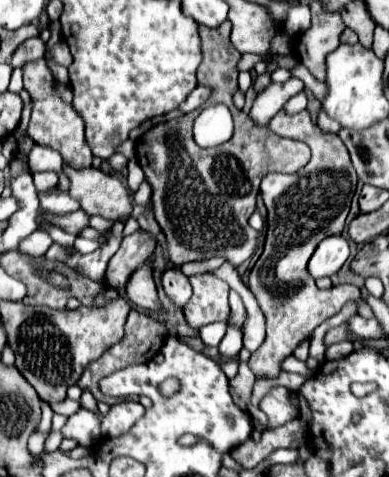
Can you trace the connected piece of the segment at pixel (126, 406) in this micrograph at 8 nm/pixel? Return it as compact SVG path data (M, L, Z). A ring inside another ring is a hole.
M121 401L111 407L111 411L101 419L103 437L121 437L137 423L145 413L145 407L139 401Z

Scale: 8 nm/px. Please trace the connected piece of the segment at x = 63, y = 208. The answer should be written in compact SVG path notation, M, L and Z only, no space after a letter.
M51 193L47 197L39 197L41 209L47 213L69 213L69 209L77 209L81 207L77 199L73 199L69 193Z

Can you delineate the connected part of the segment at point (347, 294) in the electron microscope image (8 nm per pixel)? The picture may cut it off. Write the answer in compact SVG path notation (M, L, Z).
M279 111L271 119L269 129L281 137L307 143L311 149L311 161L297 173L269 173L261 181L261 195L267 207L267 235L263 253L249 273L249 289L253 291L267 319L267 337L249 359L249 367L253 373L281 373L283 359L295 351L299 341L323 321L337 315L349 301L357 303L359 315L373 315L369 305L361 301L359 287L345 283L333 285L331 289L323 291L315 285L315 279L307 271L307 261L319 241L343 231L351 207L357 173L351 165L347 147L337 135L321 133L307 111L301 111L297 115Z

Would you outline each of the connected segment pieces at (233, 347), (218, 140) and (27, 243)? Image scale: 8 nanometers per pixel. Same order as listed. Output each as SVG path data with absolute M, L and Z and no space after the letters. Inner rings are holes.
M229 325L225 337L219 343L219 353L221 355L237 355L241 351L241 327Z
M225 105L205 107L193 123L193 139L199 147L217 147L233 135L233 119Z
M37 229L37 231L31 233L25 241L21 241L21 251L27 253L27 255L39 257L39 255L45 255L45 251L51 247L51 243L53 243L53 241L51 241L49 233L43 231L43 229Z

